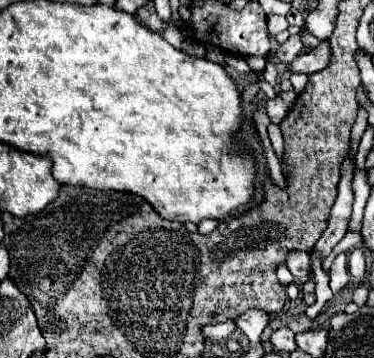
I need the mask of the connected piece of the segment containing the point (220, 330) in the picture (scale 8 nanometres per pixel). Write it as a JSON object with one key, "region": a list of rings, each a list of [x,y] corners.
{"region":[[[230,320],[230,322],[224,322],[224,324],[214,324],[214,326],[204,326],[202,328],[202,336],[206,340],[214,340],[214,342],[220,342],[220,340],[226,340],[232,332],[234,332],[236,324]]]}

